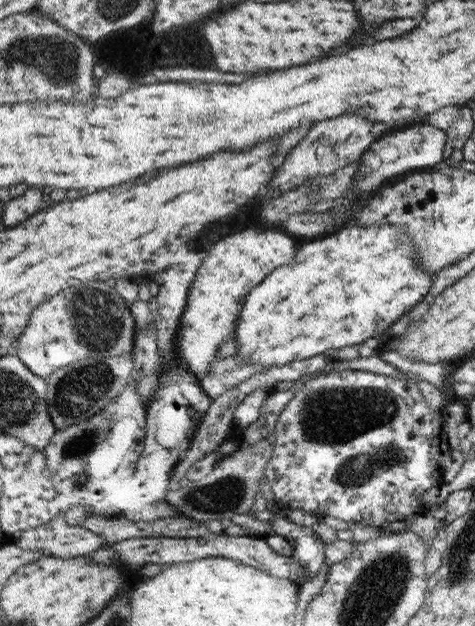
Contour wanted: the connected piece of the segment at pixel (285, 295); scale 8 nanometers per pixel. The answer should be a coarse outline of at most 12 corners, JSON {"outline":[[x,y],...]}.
{"outline":[[347,225],[255,286],[244,372],[358,351],[427,296],[411,234]]}

